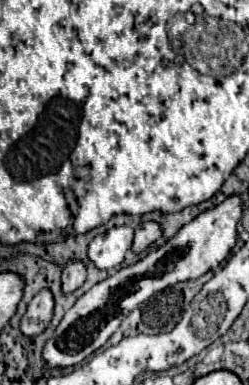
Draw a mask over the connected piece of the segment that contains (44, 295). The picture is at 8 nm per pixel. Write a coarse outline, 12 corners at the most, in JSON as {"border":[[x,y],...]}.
{"border":[[42,289],[26,309],[20,331],[42,333],[54,313],[54,297]]}

